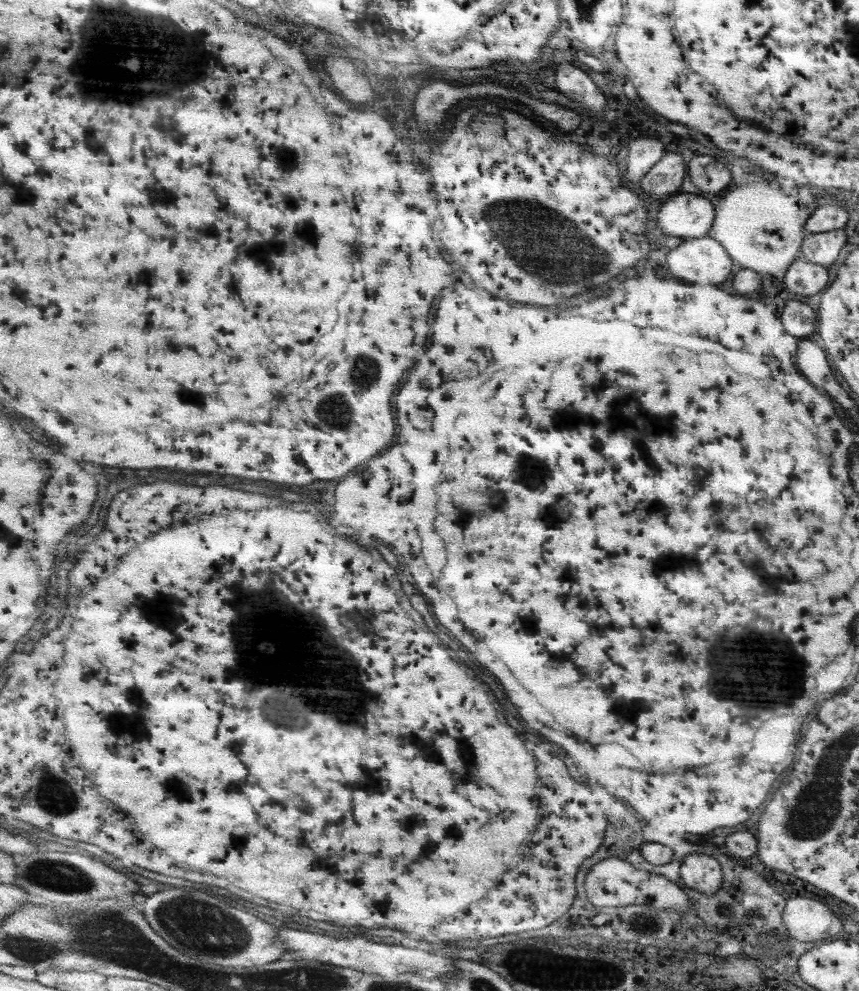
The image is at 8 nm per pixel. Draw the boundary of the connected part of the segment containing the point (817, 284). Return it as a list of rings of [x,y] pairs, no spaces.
[[[799,258],[790,262],[783,282],[789,292],[811,296],[821,292],[827,286],[827,271],[818,264]]]

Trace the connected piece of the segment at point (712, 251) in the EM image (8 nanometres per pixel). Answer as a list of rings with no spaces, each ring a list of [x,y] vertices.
[[[693,238],[671,250],[668,256],[671,274],[697,284],[719,284],[729,281],[731,258],[711,238]]]

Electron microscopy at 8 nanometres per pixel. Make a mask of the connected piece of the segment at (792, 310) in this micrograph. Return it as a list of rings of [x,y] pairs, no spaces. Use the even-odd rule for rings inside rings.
[[[797,298],[797,300],[789,300],[783,306],[783,310],[781,310],[783,314],[779,318],[781,318],[783,330],[787,334],[791,334],[795,338],[805,338],[807,334],[811,334],[815,330],[815,314],[810,306],[803,304],[803,298]]]

